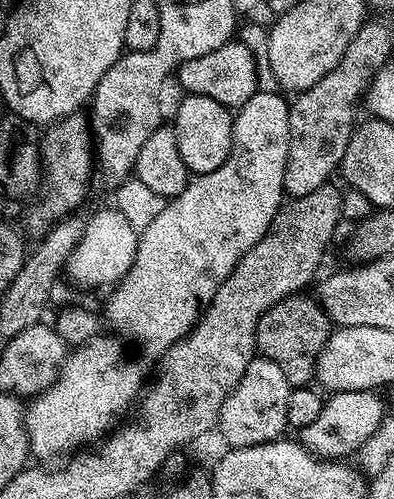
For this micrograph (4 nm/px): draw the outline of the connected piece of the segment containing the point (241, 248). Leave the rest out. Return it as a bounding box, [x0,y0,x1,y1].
[26,96,291,458]

